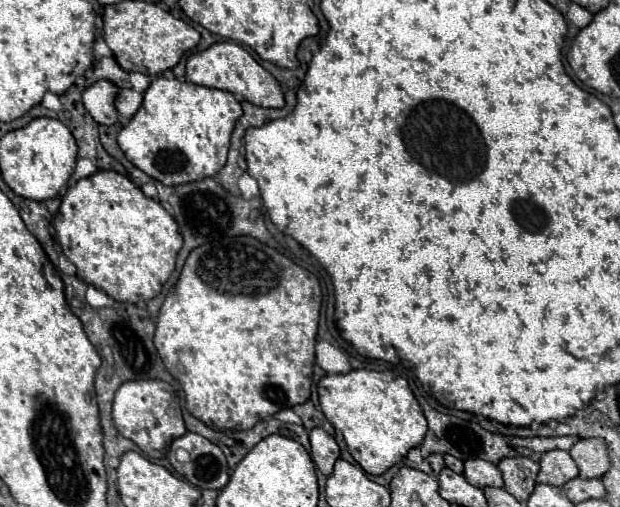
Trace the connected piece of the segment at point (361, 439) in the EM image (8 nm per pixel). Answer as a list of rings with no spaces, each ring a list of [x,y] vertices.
[[[356,369],[348,374],[324,376],[318,382],[318,396],[320,396],[322,412],[328,418],[328,422],[344,434],[344,440],[346,440],[346,446],[348,446],[352,458],[372,476],[380,476],[388,468],[398,464],[408,454],[408,450],[420,446],[426,436],[428,422],[408,386],[408,382],[390,370]]]

